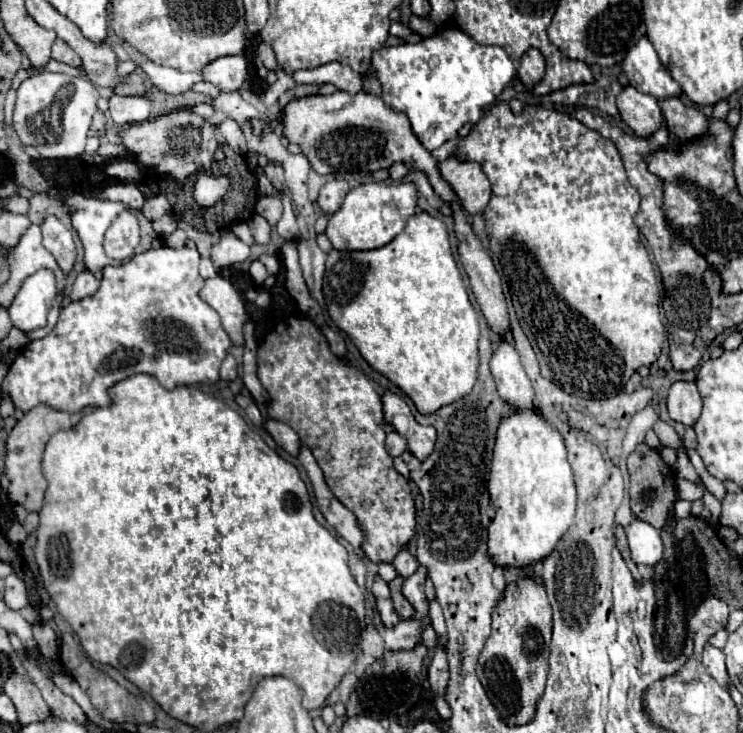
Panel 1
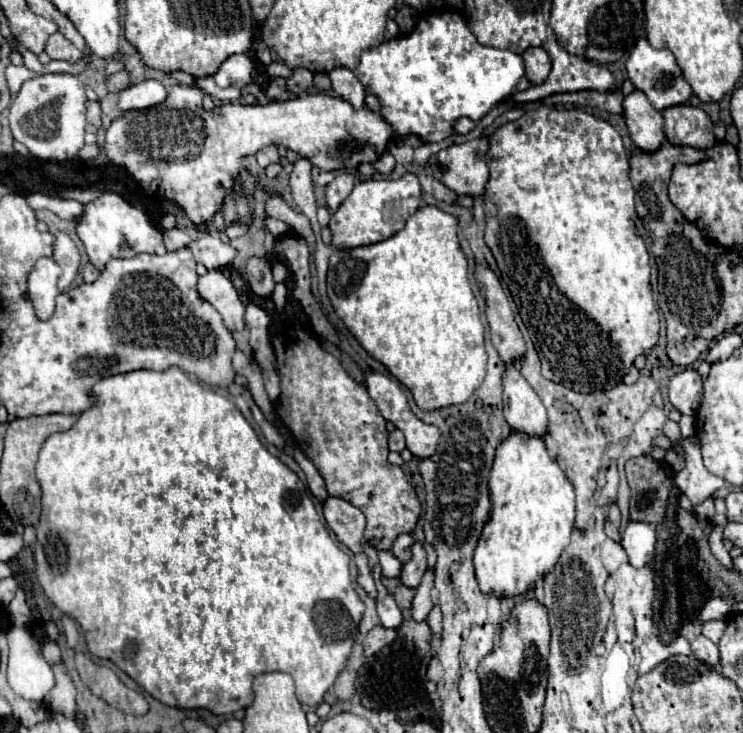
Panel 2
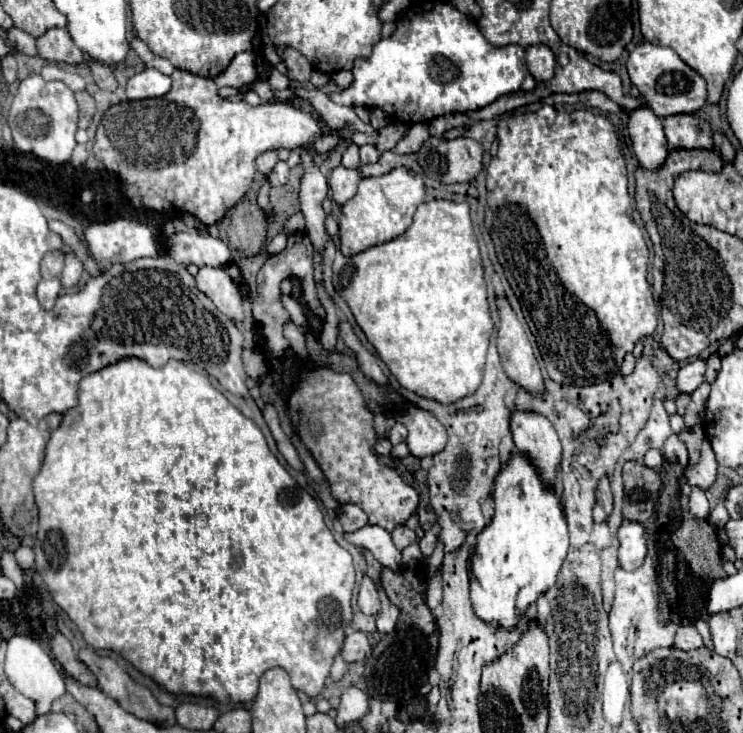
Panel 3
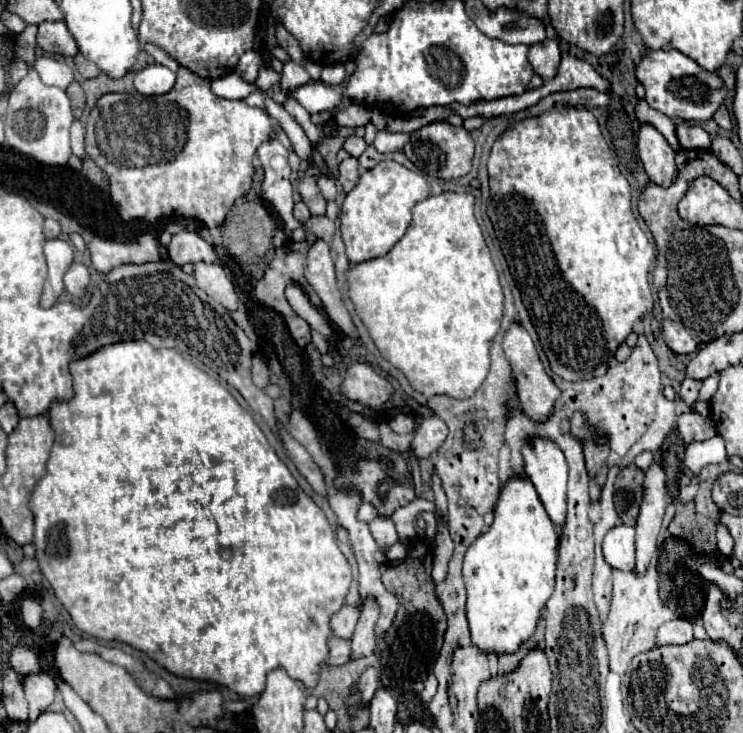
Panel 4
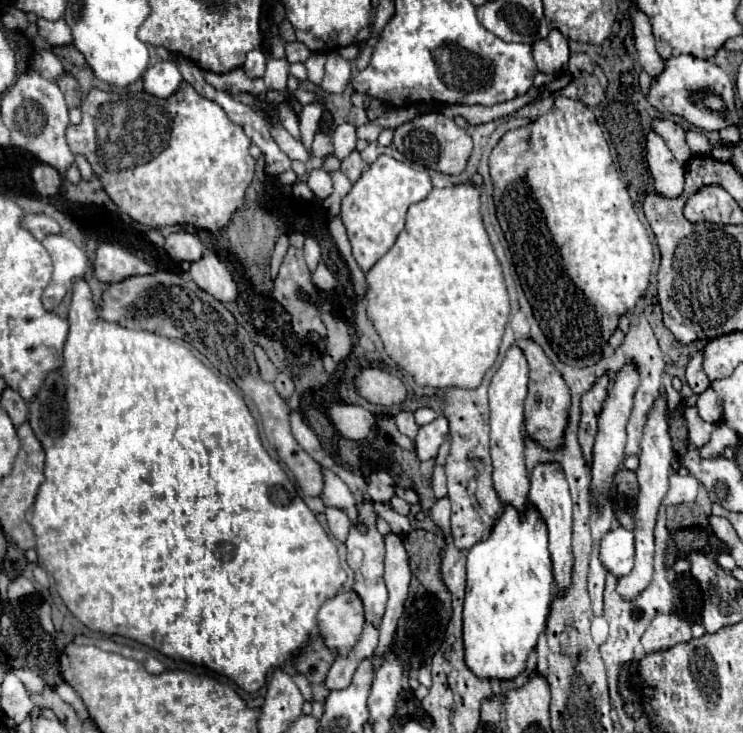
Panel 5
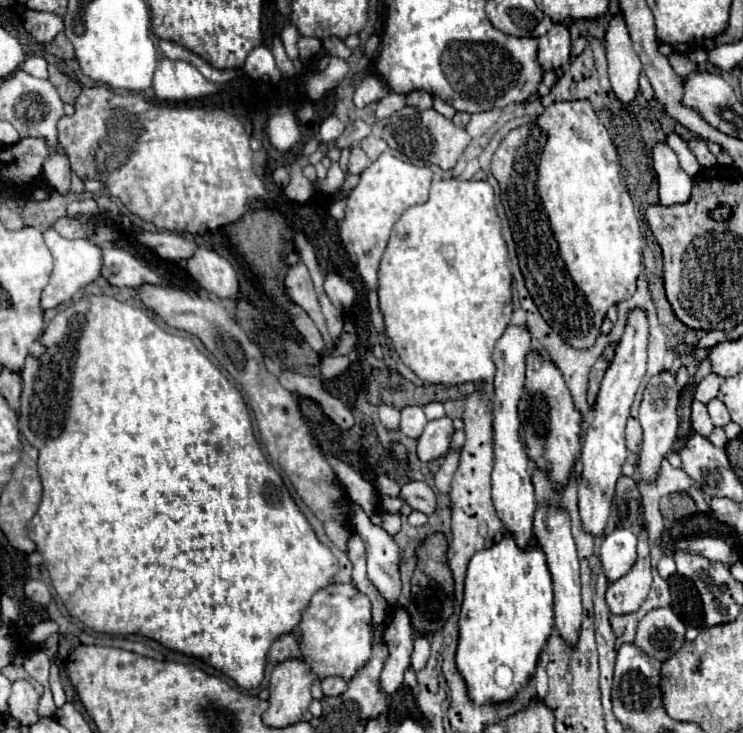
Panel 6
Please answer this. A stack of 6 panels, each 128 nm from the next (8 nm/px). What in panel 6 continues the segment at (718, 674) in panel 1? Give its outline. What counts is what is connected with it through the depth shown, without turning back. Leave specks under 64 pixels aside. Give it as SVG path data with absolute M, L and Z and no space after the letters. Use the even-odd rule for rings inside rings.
M656 608L640 620L634 644L648 656L666 662L684 644L684 632L686 626L672 612L672 608Z

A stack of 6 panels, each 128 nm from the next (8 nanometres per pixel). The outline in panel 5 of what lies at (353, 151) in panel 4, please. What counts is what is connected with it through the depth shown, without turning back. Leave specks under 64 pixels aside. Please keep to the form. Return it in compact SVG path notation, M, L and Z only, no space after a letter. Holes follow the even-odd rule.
M340 124L332 132L332 144L336 150L336 158L344 160L356 146L356 130L352 124Z

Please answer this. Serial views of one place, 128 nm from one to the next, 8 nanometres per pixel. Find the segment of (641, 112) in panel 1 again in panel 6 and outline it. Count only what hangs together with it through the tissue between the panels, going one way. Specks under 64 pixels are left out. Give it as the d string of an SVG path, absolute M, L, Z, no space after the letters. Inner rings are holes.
M656 144L654 170L660 182L660 204L686 204L692 192L692 178L680 168L678 158L668 144Z

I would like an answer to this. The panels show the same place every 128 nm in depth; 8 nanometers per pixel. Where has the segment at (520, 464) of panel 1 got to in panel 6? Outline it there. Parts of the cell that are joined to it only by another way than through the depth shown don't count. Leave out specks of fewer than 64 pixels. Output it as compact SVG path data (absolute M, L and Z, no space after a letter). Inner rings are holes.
M506 534L498 544L472 556L460 612L456 668L476 706L510 702L536 674L538 658L552 630L552 580L538 546L520 550Z

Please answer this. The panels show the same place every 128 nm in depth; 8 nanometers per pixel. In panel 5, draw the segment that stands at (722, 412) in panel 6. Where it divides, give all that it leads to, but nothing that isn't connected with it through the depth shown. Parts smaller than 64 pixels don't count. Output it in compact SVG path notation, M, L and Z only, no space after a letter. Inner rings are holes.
M712 388L700 394L696 408L698 408L698 414L710 424L718 424L722 420L722 404Z

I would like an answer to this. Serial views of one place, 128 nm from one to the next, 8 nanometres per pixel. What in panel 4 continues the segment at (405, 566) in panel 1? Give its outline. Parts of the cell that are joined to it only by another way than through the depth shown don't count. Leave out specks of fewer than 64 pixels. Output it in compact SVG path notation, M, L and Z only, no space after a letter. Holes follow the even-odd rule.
M416 498L414 502L410 502L408 506L402 506L398 508L394 514L392 514L392 520L396 524L396 530L400 534L400 542L404 544L410 544L412 540L416 540L416 530L414 530L414 522L418 518L418 514L422 510L430 510L434 512L436 510L436 504L430 502L430 500L424 500L424 498Z

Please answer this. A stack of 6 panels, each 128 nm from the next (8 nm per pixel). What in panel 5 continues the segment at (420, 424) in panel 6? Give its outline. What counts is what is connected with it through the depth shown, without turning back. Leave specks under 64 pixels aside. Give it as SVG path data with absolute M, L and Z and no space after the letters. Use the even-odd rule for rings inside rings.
M406 410L398 412L398 414L396 414L396 424L398 424L398 430L400 430L402 434L406 434L410 440L416 438L418 424L416 424L416 420L414 420L414 412L406 412Z

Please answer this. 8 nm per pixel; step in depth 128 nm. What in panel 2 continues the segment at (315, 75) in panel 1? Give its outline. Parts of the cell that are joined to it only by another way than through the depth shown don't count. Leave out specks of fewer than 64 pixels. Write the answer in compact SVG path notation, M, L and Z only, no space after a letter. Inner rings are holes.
M274 61L267 67L267 73L272 78L288 78L288 76L290 76L290 68L282 61ZM336 68L330 74L332 80L332 88L336 90L336 94L344 100L348 100L354 108L362 108L364 106L364 86L360 84L360 80L354 76L352 70L348 68Z

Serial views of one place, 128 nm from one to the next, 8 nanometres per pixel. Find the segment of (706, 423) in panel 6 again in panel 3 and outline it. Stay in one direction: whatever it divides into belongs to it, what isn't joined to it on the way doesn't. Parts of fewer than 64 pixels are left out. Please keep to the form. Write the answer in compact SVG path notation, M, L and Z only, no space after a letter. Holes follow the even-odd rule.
M672 434L664 444L664 456L670 460L678 460L682 466L688 464L688 450L686 444L680 440L678 434Z

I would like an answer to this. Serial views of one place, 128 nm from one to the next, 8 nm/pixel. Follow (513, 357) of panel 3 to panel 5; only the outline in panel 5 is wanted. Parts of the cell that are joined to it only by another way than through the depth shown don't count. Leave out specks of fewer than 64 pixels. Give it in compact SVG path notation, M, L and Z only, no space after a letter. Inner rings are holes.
M516 340L516 344L524 350L530 366L530 382L528 382L528 396L524 400L524 430L536 444L548 450L560 450L564 446L564 432L568 426L568 410L570 410L570 390L564 382L562 374L544 354L544 350L534 340Z

